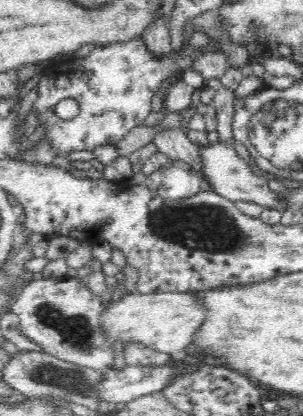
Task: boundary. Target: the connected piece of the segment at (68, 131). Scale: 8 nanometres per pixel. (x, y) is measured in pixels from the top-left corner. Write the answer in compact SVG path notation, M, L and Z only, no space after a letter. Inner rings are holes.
M139 36L132 40L96 46L86 57L75 59L75 61L65 61L65 65L53 65L53 69L49 69L49 73L45 73L36 86L38 96L32 110L38 113L38 123L44 123L45 136L53 146L55 155L67 156L73 151L83 151L84 149L93 151L100 145L116 146L131 129L145 125L145 118L152 112L153 95L159 91L165 78L171 77L171 75L179 77L181 73L189 70L197 57L203 53L217 51L216 43L217 41L212 39L209 50L195 49L189 44L184 44L180 51L171 50L166 56L157 58L147 49L147 44ZM66 98L74 98L80 106L79 113L69 120L63 120L55 114L56 105L60 101L65 101Z

